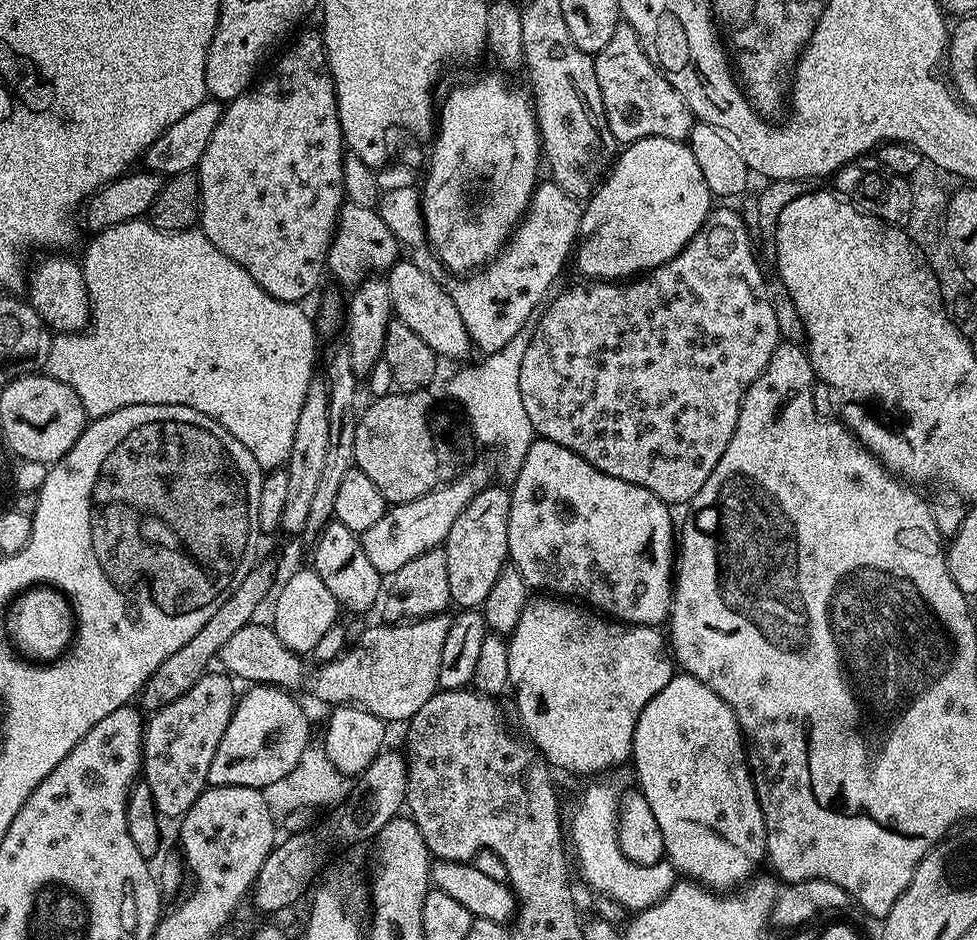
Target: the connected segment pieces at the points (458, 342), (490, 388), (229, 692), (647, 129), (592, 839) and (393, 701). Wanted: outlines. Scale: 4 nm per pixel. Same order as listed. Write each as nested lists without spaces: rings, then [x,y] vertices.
[[[402,258],[387,269],[385,280],[390,290],[395,319],[406,323],[414,334],[418,334],[436,352],[437,357],[462,358],[468,350],[471,351],[468,331],[451,293],[443,289],[424,269]]]
[[[535,307],[526,318],[525,325],[518,330],[498,351],[485,355],[480,364],[460,369],[452,375],[446,388],[449,394],[462,406],[470,420],[469,429],[479,445],[494,446],[502,452],[502,460],[496,466],[499,483],[510,486],[521,472],[529,448],[536,439],[533,424],[523,408],[518,379],[521,374],[523,355],[541,321],[543,307]]]
[[[220,670],[209,671],[202,678],[198,678],[198,682],[194,682],[194,686],[190,686],[190,690],[182,694],[182,698],[174,698],[170,706],[162,706],[147,717],[144,725],[142,780],[148,785],[154,806],[161,817],[184,817],[204,789],[209,787],[210,762],[214,762],[218,742],[222,742],[222,734],[226,734],[226,726],[236,709],[238,692],[232,689],[232,684],[234,685],[234,680],[231,675]]]
[[[622,22],[602,50],[595,53],[598,90],[602,90],[602,106],[610,134],[624,146],[642,138],[670,138],[687,141],[694,123],[691,110],[682,94],[670,86],[663,72],[654,63],[653,57],[644,53],[642,38]]]
[[[596,778],[584,788],[584,793],[580,796],[580,801],[576,804],[576,809],[572,812],[572,836],[570,832],[570,848],[574,853],[574,864],[580,867],[580,876],[596,892],[601,892],[604,896],[609,896],[616,904],[622,904],[626,908],[632,908],[633,913],[641,912],[644,908],[657,904],[662,897],[669,892],[676,884],[678,873],[674,865],[663,858],[656,865],[636,865],[626,858],[619,848],[617,828],[617,816],[620,812],[621,793],[616,793],[616,788],[612,784],[607,784],[607,779]]]
[[[437,614],[423,620],[379,623],[366,629],[356,645],[346,647],[328,664],[319,665],[308,680],[308,688],[327,706],[355,706],[365,708],[385,722],[407,722],[440,688],[438,670],[442,666],[442,646],[446,643],[446,634],[450,634],[452,622],[447,615]]]

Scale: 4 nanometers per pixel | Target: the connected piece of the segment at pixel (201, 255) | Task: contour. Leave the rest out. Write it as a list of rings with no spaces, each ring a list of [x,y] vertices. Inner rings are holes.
[[[137,218],[110,226],[103,232],[95,233],[91,239],[88,249],[84,252],[84,260],[82,259],[92,311],[91,321],[82,332],[53,335],[50,354],[46,358],[43,371],[58,382],[70,386],[70,390],[78,394],[84,407],[85,417],[95,418],[114,414],[119,408],[139,404],[190,406],[198,410],[198,414],[206,414],[206,418],[230,430],[230,434],[234,434],[234,438],[238,438],[238,442],[242,442],[242,446],[246,446],[246,450],[254,454],[261,469],[283,469],[288,462],[290,446],[294,446],[294,426],[298,426],[298,413],[302,410],[302,402],[306,402],[308,388],[314,379],[312,371],[316,368],[318,328],[313,317],[311,320],[300,309],[303,307],[299,303],[279,300],[266,294],[266,290],[262,290],[262,286],[258,286],[258,282],[254,282],[254,278],[250,278],[250,274],[246,274],[246,270],[242,270],[238,262],[226,258],[226,254],[222,254],[222,250],[218,250],[218,246],[214,246],[214,242],[210,242],[210,238],[206,238],[199,230],[163,232],[148,223],[147,219]]]

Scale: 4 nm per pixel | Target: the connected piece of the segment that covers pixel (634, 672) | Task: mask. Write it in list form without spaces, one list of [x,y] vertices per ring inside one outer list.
[[[560,598],[544,599],[548,600],[529,599],[526,610],[522,610],[522,618],[518,618],[518,626],[507,637],[510,658],[508,678],[514,688],[516,684],[516,712],[524,727],[523,735],[545,758],[551,757],[552,740],[600,740],[600,763],[586,766],[582,772],[588,777],[608,774],[604,772],[629,763],[634,730],[646,702],[650,702],[650,698],[654,698],[654,694],[672,680],[674,657],[669,641],[665,633],[664,636],[660,633],[659,627],[625,624],[593,614]]]

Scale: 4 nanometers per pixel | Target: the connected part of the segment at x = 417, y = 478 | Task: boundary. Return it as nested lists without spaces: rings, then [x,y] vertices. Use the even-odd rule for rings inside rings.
[[[428,388],[417,392],[392,390],[386,396],[375,397],[371,401],[373,404],[365,412],[363,409],[356,421],[355,467],[360,468],[362,474],[366,474],[366,478],[378,486],[378,490],[382,490],[389,505],[422,498],[422,494],[456,479],[452,464],[436,456],[432,440],[428,440],[428,432],[424,432],[424,411],[434,404],[430,393]]]

